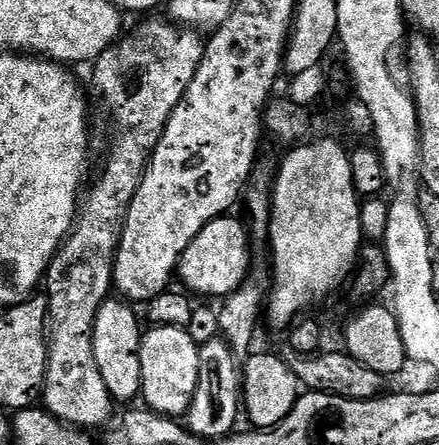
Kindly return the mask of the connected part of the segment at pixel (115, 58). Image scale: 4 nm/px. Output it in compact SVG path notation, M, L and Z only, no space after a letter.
M155 17L144 18L147 20L128 39L120 38L115 46L110 47L94 60L93 65L99 68L99 81L93 85L93 91L99 94L99 99L103 102L103 111L111 122L111 148L107 151L107 164L104 165L99 180L95 184L92 182L86 188L75 226L60 245L59 252L52 257L45 276L49 338L47 340L47 380L43 386L41 403L48 413L55 415L63 423L80 429L95 429L91 427L99 426L102 428L112 422L113 400L109 389L105 389L105 381L101 378L101 369L97 365L97 357L93 357L95 318L101 305L107 302L113 291L115 258L121 241L121 233L125 229L129 205L133 205L133 197L137 189L141 189L141 181L157 149L157 141L161 141L165 133L165 125L169 125L169 117L173 109L177 109L181 97L185 97L201 65L205 50L204 36L198 30L184 27L167 17L151 18Z

